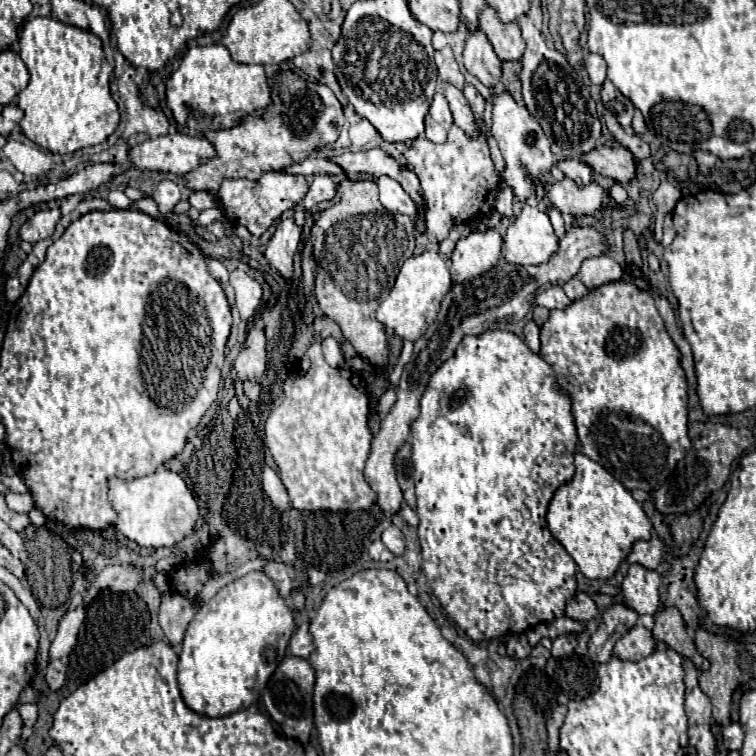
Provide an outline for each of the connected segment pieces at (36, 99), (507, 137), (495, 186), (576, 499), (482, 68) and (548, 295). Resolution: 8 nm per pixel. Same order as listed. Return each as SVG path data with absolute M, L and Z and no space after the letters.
M34 17L24 23L18 43L20 43L20 57L30 73L28 87L18 95L18 107L24 111L24 119L20 121L24 135L32 143L52 151L54 155L74 153L76 149L92 147L106 141L108 135L116 131L120 123L120 113L108 89L114 67L106 61L102 41L88 29L72 27L52 17Z
M506 91L500 95L492 93L492 103L494 103L494 111L492 111L490 133L498 141L498 147L502 151L504 163L506 163L506 167L502 171L502 181L504 181L504 185L508 185L512 189L514 201L522 203L534 193L536 183L546 173L550 173L550 169L554 165L554 155L550 151L550 139L544 135L542 127L528 113L528 109L524 105L518 105L512 99L512 95L508 95Z
M466 85L464 95L470 103L470 109L474 111L474 119L480 125L480 133L476 137L468 137L460 127L452 125L448 131L448 141L438 145L428 141L424 135L416 137L404 157L408 165L414 169L414 173L420 179L420 187L424 191L426 209L424 209L424 223L426 223L426 237L430 243L442 243L452 225L460 223L472 223L474 217L488 215L494 211L496 195L500 193L500 175L494 169L494 163L490 159L488 143L486 143L486 123L482 121L484 111L484 97L476 91L476 87Z
M576 453L574 467L574 477L556 489L548 505L548 529L574 557L576 565L588 579L606 579L612 577L618 565L630 555L634 541L648 541L652 537L652 523L630 491L602 465Z
M476 31L468 37L464 49L464 67L486 87L496 87L500 83L502 61L496 57L490 41L482 31Z
M550 287L550 289L546 289L544 293L540 293L538 297L536 297L536 305L540 305L540 307L546 307L546 309L564 309L564 307L568 307L572 301L568 299L566 293L562 291L562 287Z

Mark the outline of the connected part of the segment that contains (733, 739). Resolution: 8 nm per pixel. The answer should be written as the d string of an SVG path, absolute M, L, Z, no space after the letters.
M730 723L724 727L722 737L724 737L724 747L728 751L740 751L742 741L744 741L744 729L738 723Z

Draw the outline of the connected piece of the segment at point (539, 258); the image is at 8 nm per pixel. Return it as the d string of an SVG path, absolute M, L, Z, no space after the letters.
M524 205L504 237L504 257L516 265L546 263L558 251L558 237L548 215Z

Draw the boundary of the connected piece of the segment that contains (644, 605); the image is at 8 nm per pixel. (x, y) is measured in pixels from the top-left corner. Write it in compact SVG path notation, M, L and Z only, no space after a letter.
M630 565L624 581L622 581L622 593L626 599L626 605L630 605L640 615L654 613L660 607L658 597L660 587L660 573L648 571L644 565Z

